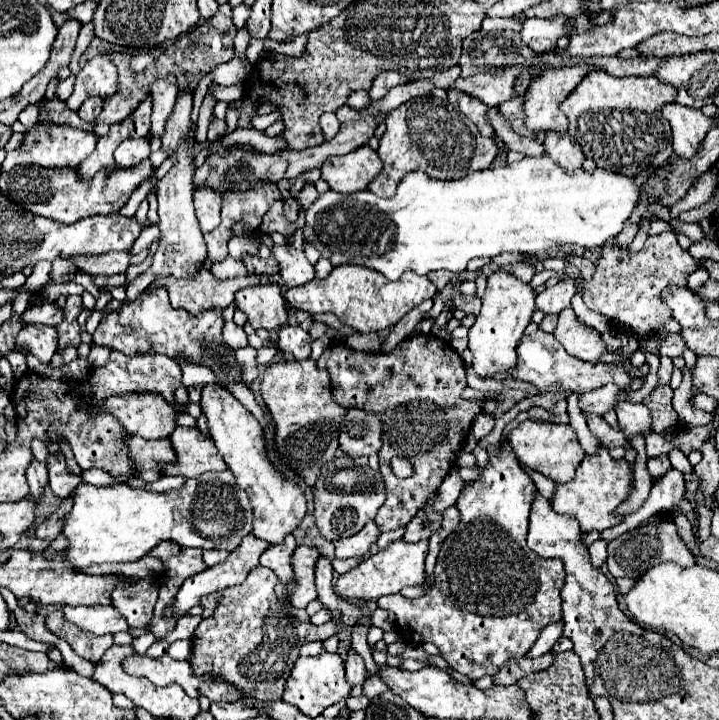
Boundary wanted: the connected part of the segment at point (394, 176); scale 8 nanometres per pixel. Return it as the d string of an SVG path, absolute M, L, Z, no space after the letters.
M426 95L426 97L414 97L414 101L406 101L406 105L400 105L398 109L392 109L386 115L386 131L380 137L380 147L378 147L378 155L384 163L382 175L378 175L368 189L380 197L392 197L396 191L396 183L408 173L408 171L424 171L430 177L436 179L460 179L466 177L468 173L474 171L482 171L486 167L490 167L490 163L494 161L494 157L498 155L498 147L494 143L494 139L482 137L476 129L474 123L470 123L466 117L462 117L462 113L458 113L458 109L448 103L442 101L442 105L438 103L436 97Z

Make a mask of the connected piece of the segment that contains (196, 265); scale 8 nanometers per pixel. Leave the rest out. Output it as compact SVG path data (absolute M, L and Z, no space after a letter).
M190 135L190 141L186 139L174 153L174 167L168 171L168 175L164 179L158 181L156 185L156 195L158 195L158 215L160 215L160 245L158 251L154 253L154 263L148 271L140 273L128 287L126 287L126 301L134 301L150 283L152 279L162 279L168 275L174 277L190 277L194 275L200 267L202 261L206 261L206 243L202 239L202 231L198 227L198 219L194 213L194 205L192 205L192 195L194 195L194 187L192 187L192 161L194 157L190 157L190 145L194 143L194 137Z

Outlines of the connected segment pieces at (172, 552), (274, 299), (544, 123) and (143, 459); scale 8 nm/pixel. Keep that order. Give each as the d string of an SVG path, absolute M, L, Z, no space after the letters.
M162 541L162 545L148 555L160 559L164 565L164 573L160 575L160 597L154 607L154 615L160 617L162 609L174 601L182 583L208 567L202 559L202 549L174 545L174 541Z
M260 283L256 287L248 287L236 293L236 307L246 313L248 323L254 329L276 329L282 327L288 319L286 303L282 297L282 289L278 283Z
M582 65L582 67L562 67L562 69L548 69L546 73L542 73L540 77L536 77L530 83L530 89L524 93L524 127L530 129L532 133L536 133L538 137L554 131L558 135L564 135L566 129L566 115L560 111L560 103L570 95L570 91L578 85L578 81L582 81L582 77L590 71L590 67Z
M132 435L130 439L126 439L126 447L130 465L134 467L134 475L146 483L156 481L160 477L158 463L174 461L174 451L168 439L148 441L138 435Z

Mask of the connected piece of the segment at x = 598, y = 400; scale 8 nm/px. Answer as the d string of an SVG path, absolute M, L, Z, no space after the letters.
M608 383L602 389L594 389L590 393L584 393L580 399L580 409L590 411L590 413L598 413L602 417L608 409L616 407L616 403L620 401L622 395L624 395L624 389L620 389L614 383Z

